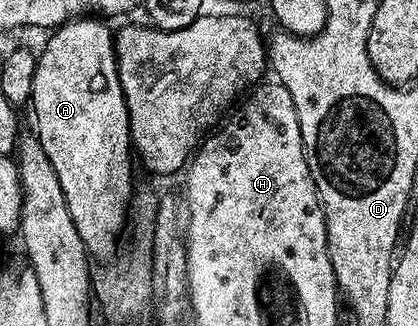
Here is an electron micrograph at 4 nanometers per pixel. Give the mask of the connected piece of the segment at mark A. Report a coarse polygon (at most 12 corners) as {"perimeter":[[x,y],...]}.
{"perimeter":[[72,17],[30,108],[74,229],[112,255],[133,202],[114,31]]}

